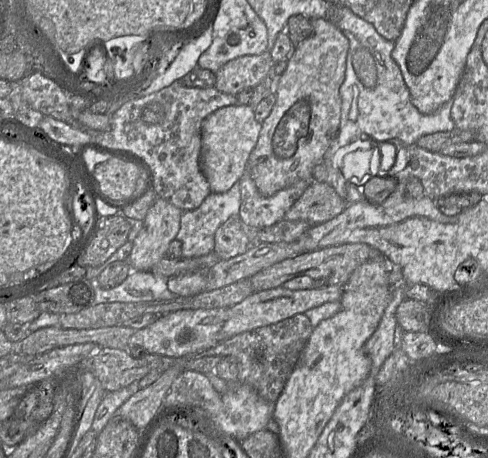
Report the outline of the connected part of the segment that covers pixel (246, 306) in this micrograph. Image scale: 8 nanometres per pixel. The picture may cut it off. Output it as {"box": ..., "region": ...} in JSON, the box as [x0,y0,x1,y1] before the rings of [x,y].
{"box":[217,285,343,343],"region":[[[328,285],[325,288],[290,290],[283,286],[254,292],[242,302],[228,310],[228,319],[217,336],[217,343],[223,342],[243,332],[272,325],[290,318],[296,314],[304,314],[307,310],[321,306],[324,303],[340,301],[343,285]]]}

